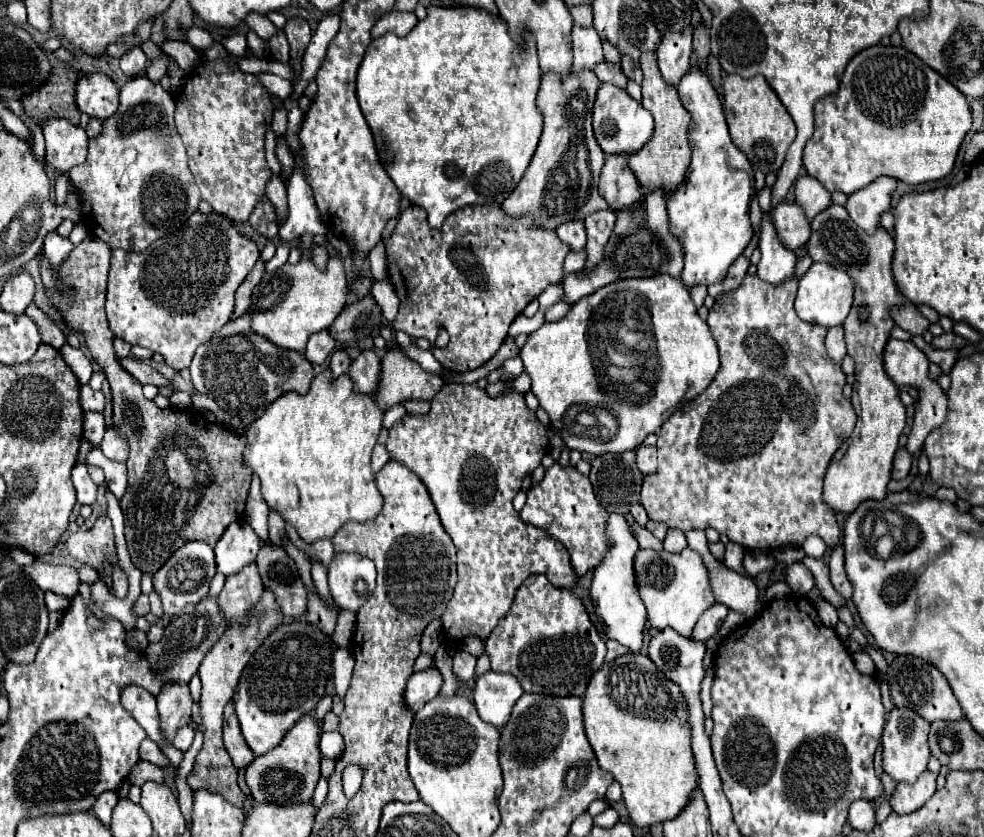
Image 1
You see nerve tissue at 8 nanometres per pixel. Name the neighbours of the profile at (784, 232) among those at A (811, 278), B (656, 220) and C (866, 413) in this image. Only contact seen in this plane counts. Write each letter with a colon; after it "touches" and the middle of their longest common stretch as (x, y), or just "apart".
A: apart
B: apart
C: touches (811, 232)

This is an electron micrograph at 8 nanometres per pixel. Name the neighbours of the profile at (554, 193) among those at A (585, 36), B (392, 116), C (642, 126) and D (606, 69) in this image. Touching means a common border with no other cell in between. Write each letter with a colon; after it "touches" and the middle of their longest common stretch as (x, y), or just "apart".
A: touches (581, 70)
B: touches (537, 142)
C: touches (592, 122)
D: touches (596, 75)

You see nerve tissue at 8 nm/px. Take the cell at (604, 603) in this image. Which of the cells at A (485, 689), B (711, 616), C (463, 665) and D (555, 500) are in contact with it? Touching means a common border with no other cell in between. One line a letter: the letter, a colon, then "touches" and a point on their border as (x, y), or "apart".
A: apart
B: apart
C: apart
D: touches (608, 541)

